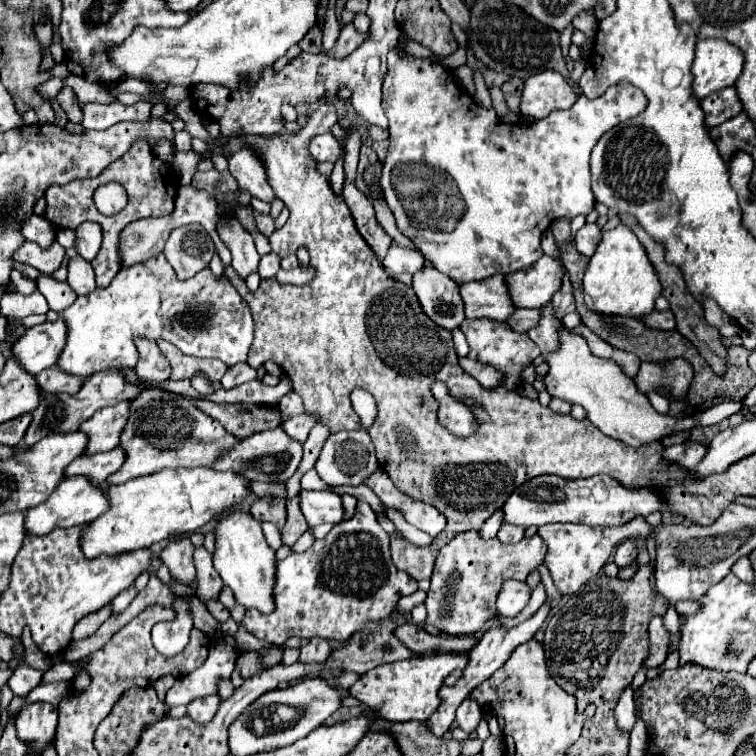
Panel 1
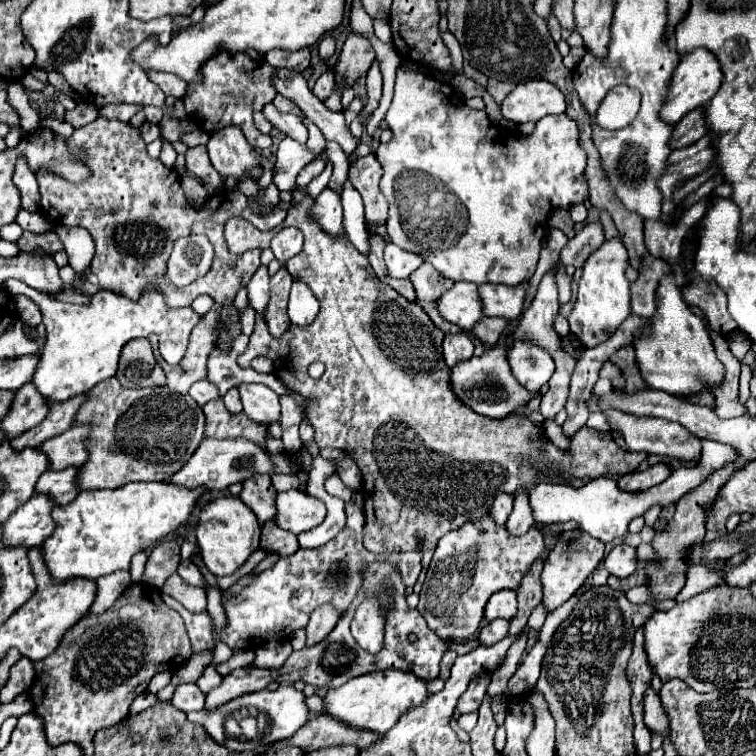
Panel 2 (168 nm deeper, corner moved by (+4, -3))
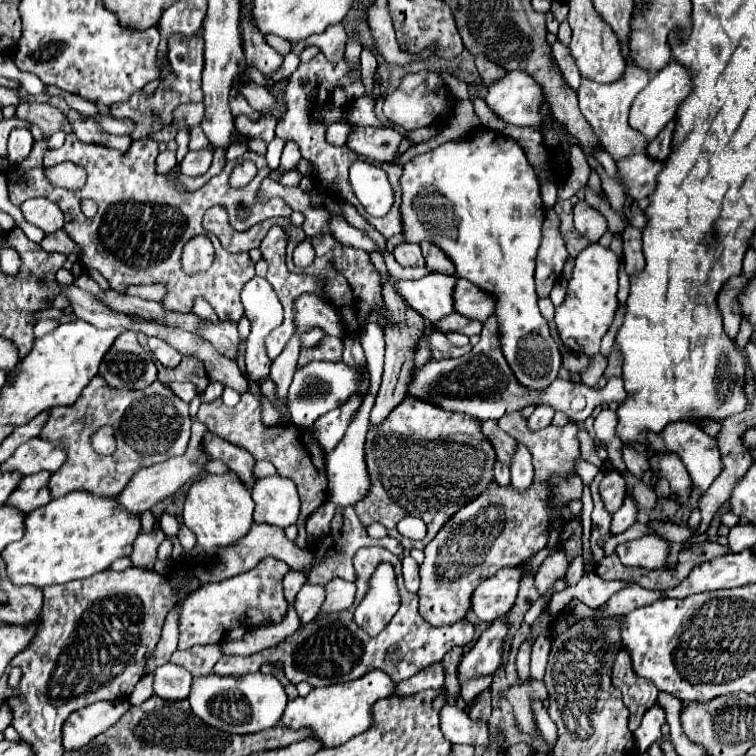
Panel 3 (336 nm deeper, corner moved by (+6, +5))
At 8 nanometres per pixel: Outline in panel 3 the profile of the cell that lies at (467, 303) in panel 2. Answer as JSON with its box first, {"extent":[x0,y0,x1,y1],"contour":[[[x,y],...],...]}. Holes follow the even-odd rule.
{"extent":[398,274,456,322],"contour":[[[426,274],[420,280],[398,280],[398,292],[424,320],[436,322],[454,312],[456,282],[456,276]]]}

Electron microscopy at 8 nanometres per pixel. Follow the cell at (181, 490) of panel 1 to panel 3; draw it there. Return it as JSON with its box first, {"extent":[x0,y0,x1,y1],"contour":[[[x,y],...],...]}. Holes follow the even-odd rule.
{"extent":[2,490,142,588],"contour":[[[74,490],[62,498],[50,500],[46,506],[26,516],[22,540],[2,550],[8,576],[14,584],[46,588],[108,570],[114,560],[130,556],[132,544],[140,532],[140,516],[142,514],[132,514],[118,504],[118,496],[94,496],[92,492]]]}

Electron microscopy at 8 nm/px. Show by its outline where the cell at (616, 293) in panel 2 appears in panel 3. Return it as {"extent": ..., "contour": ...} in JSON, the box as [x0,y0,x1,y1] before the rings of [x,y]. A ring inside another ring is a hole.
{"extent":[556,244,620,356],"contour":[[[588,244],[578,256],[572,280],[568,284],[568,294],[562,306],[556,308],[556,326],[562,342],[572,352],[582,352],[588,356],[594,356],[600,352],[600,340],[608,332],[612,318],[618,308],[618,268],[620,260],[602,244]]]}

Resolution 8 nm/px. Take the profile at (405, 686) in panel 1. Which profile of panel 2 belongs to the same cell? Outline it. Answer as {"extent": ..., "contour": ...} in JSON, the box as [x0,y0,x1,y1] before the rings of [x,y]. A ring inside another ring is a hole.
{"extent":[320,670,430,734],"contour":[[[380,670],[380,672],[356,676],[348,680],[344,686],[328,690],[328,694],[322,698],[324,710],[320,714],[328,714],[356,730],[372,730],[376,734],[384,734],[398,722],[398,718],[408,708],[416,708],[424,704],[428,694],[430,692],[426,690],[426,680],[420,680],[410,672]]]}

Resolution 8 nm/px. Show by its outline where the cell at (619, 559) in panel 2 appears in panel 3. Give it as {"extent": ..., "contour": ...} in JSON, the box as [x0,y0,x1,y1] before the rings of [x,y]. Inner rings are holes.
{"extent":[616,536,668,568],"contour":[[[642,536],[616,546],[616,554],[626,566],[644,566],[644,568],[662,568],[666,566],[668,542],[658,536]]]}

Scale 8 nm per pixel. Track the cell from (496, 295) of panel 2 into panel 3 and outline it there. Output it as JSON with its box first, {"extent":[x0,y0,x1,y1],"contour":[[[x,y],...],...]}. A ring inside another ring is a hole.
{"extent":[454,280,496,322],"contour":[[[458,280],[458,288],[454,290],[454,308],[462,316],[470,316],[474,320],[486,322],[490,316],[494,316],[496,310],[496,298],[490,296],[490,292],[478,288],[470,280]]]}

